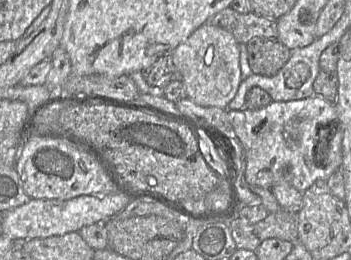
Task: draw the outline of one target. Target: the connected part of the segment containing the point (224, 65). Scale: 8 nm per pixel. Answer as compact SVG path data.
M206 22L173 50L172 59L176 71L185 85L190 100L203 107L227 109L243 80L239 45L229 31Z

